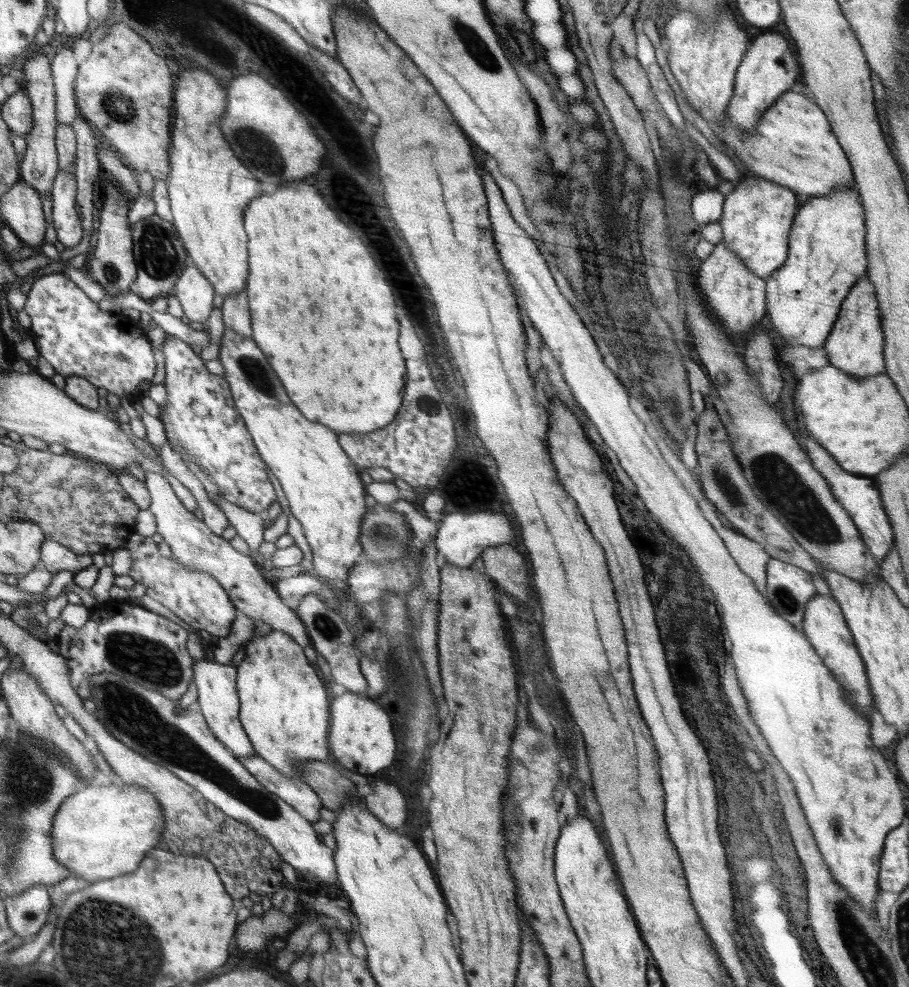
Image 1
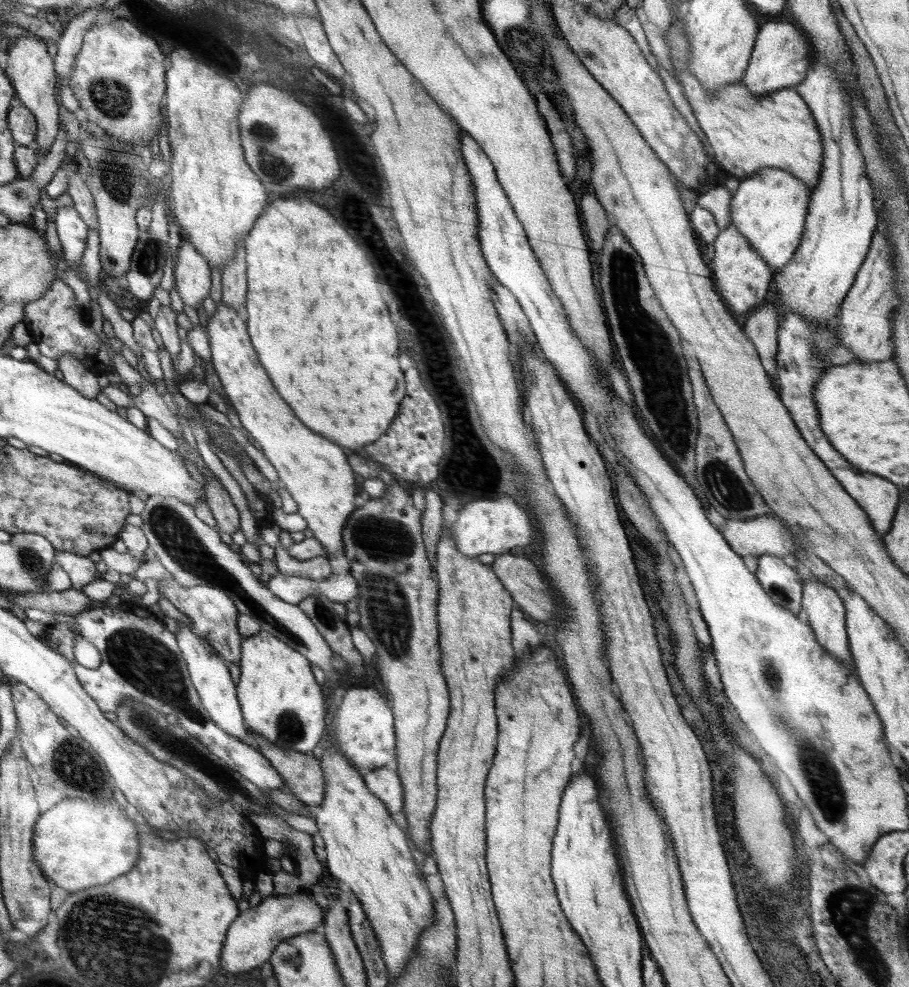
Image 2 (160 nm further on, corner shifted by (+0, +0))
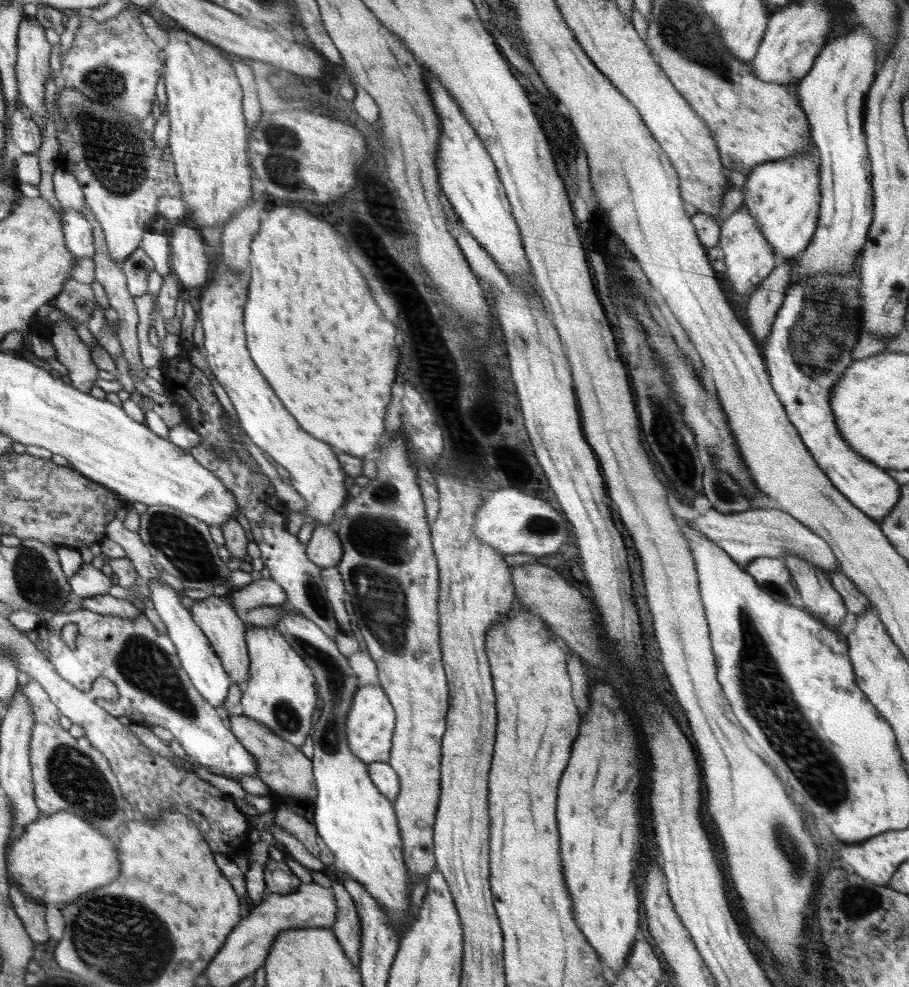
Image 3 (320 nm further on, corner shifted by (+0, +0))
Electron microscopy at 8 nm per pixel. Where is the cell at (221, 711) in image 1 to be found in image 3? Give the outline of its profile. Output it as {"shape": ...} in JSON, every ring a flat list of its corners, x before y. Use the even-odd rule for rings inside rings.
{"shape":[[154,577,146,581,150,589,149,600,153,602,155,611,159,614,162,622,167,626,166,635,171,637,175,643,175,647,179,649,182,667,187,671,187,675,191,679,191,683,195,685,196,690,210,703,220,706,228,694,228,688,232,684,229,673,222,668,222,661,216,656,214,646,208,640,203,629,196,624,190,612,182,606,180,598,182,594,178,594,177,590,171,588,170,585,162,581,159,577]]}

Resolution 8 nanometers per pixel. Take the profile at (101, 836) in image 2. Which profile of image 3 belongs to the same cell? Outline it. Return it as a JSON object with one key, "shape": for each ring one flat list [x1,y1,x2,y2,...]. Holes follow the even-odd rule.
{"shape":[[60,811,48,817,40,816,27,827,24,835,15,840,14,846,10,846,5,859,7,879,11,884,19,885,27,896,39,901,39,904,48,906,54,904,60,910,86,892,94,891,98,886,110,884,120,874,120,868,118,868,120,854,116,854,116,848,112,846,112,842,116,841,112,841,106,833,79,814]]}

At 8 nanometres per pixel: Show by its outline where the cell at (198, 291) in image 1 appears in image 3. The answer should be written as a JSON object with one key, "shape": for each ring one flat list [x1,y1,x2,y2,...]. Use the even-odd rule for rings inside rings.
{"shape":[[182,223,174,224,167,235,171,250,171,270,185,294,197,292,210,277,210,266,200,231]]}

